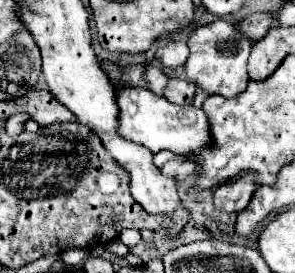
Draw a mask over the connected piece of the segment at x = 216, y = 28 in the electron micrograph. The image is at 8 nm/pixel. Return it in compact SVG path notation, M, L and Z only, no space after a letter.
M217 19L215 23L209 23L205 27L197 27L189 41L189 59L185 61L185 77L189 81L193 81L199 89L207 91L209 95L221 95L221 97L235 97L239 95L247 81L247 59L249 59L249 51L253 47L253 43L249 39L245 39L243 35L237 33L235 25L223 19Z

